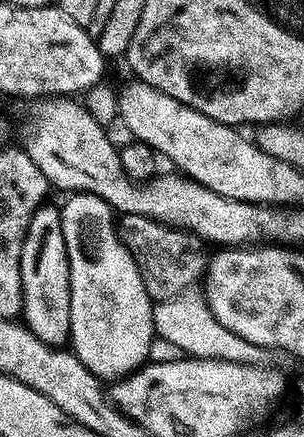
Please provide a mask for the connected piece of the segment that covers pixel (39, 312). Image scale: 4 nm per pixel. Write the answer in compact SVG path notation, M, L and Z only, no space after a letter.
M42 207L29 224L21 252L23 321L43 343L61 347L69 341L71 327L71 275L67 243L61 230L61 210Z

